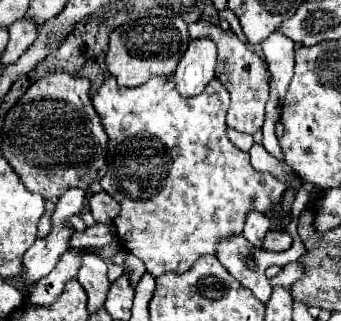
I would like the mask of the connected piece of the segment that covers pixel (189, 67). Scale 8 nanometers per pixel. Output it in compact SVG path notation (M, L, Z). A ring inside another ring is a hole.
M208 37L192 39L186 55L180 59L174 77L182 95L194 97L204 91L206 83L214 77L216 69L216 45Z

